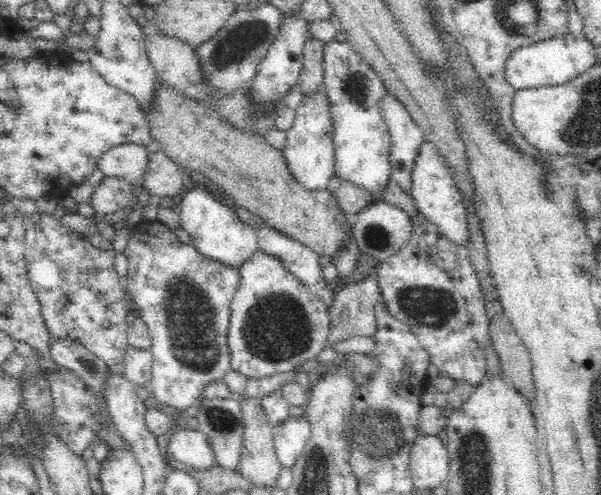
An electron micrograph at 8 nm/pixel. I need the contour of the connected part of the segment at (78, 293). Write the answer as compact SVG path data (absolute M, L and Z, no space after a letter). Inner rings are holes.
M46 214L25 216L25 242L22 244L27 277L41 306L41 315L49 335L55 340L70 340L82 343L90 352L108 363L113 374L122 375L125 371L125 352L129 347L127 330L130 313L126 310L124 290L116 272L113 248L97 248L88 238L66 229L60 220Z

